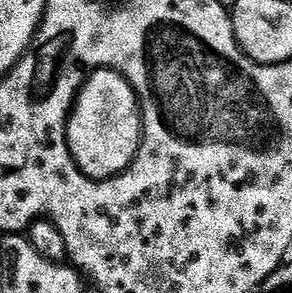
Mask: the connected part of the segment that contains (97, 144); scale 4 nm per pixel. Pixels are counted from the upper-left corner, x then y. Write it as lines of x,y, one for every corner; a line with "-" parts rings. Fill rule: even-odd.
105,68
102,76
94,76
90,88
86,88
86,96
78,96
71,109
66,141
70,156
86,177
108,180
122,174
122,164
134,155
134,144
138,143
138,117
130,88
118,76
110,76

